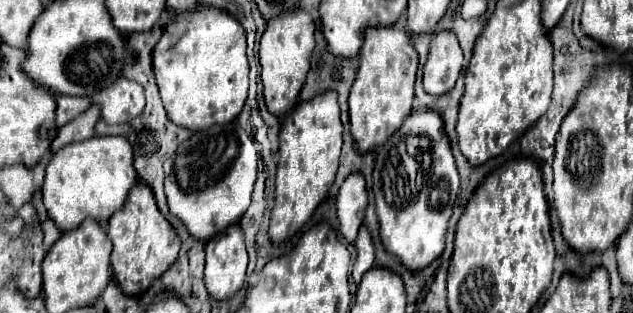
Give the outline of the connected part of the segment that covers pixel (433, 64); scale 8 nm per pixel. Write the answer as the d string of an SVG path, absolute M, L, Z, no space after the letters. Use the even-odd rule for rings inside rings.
M441 31L433 35L429 57L423 67L423 89L429 95L443 95L453 89L463 65L463 51L455 33Z

